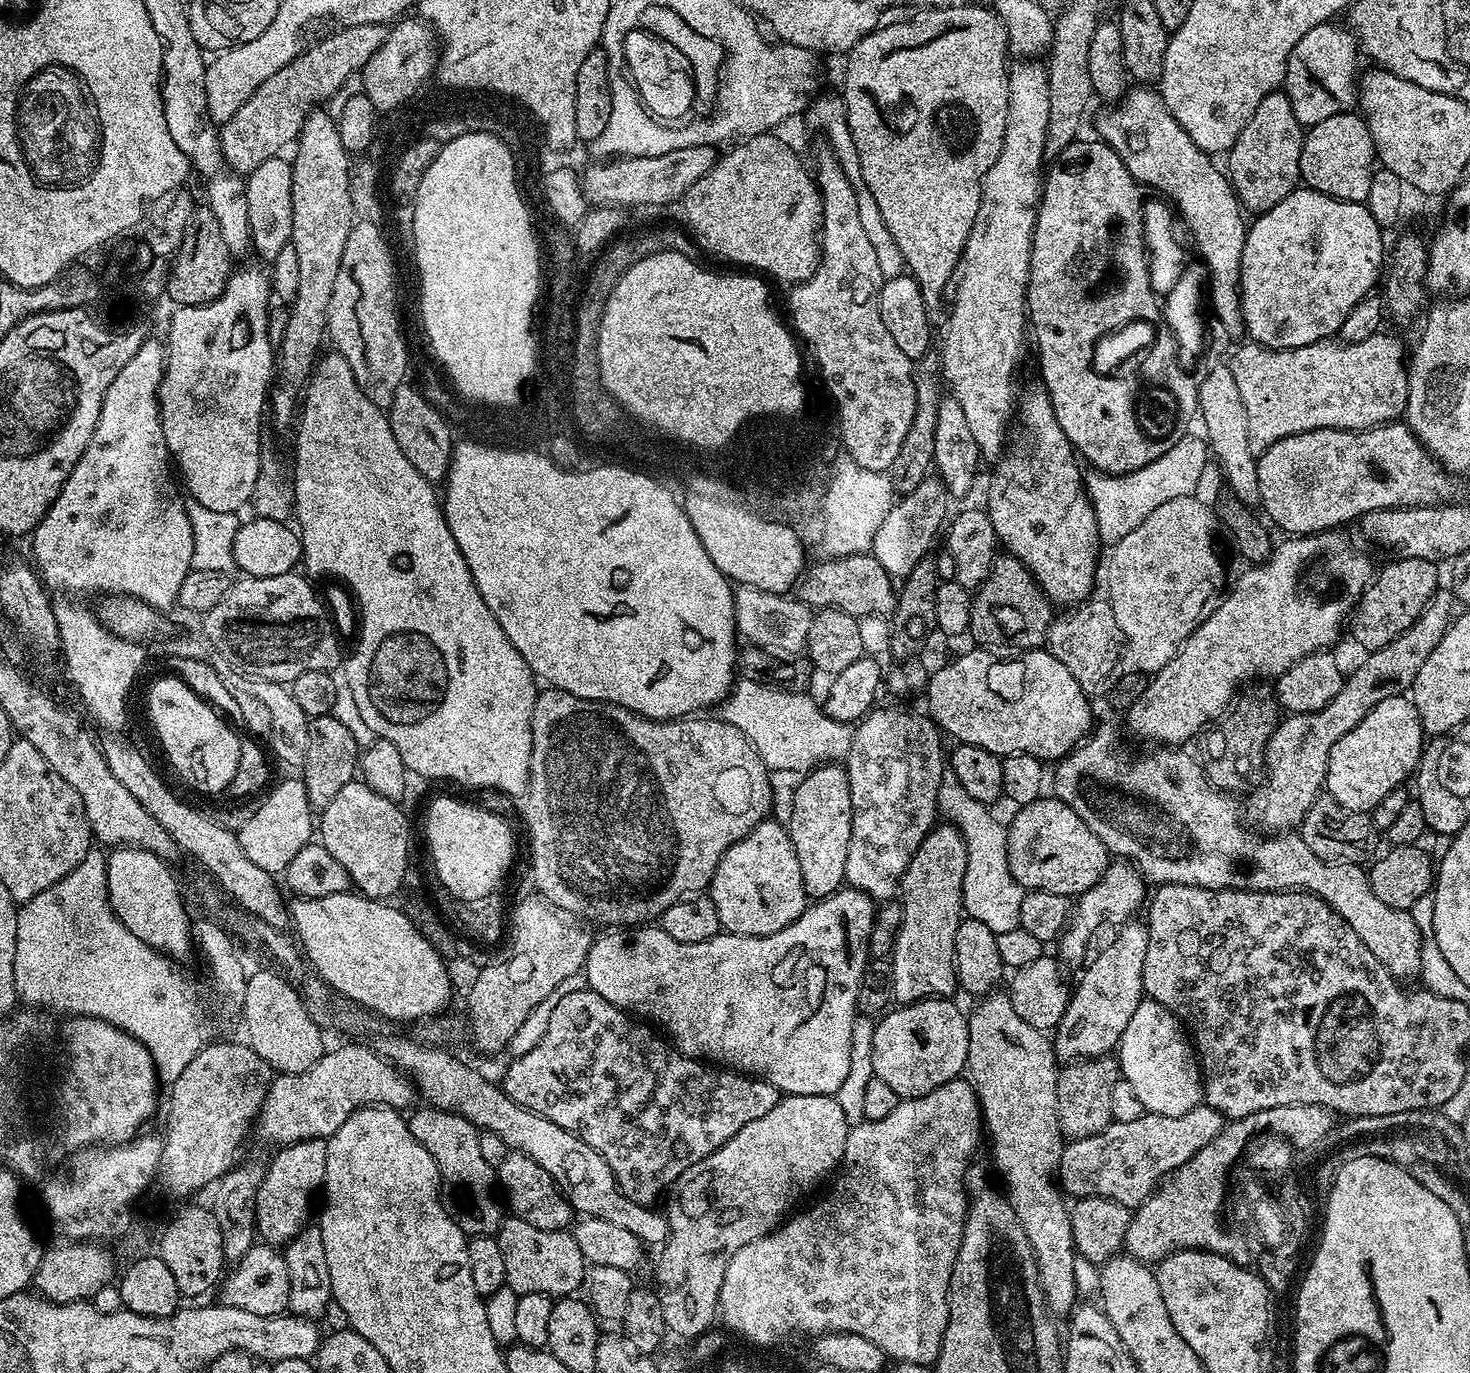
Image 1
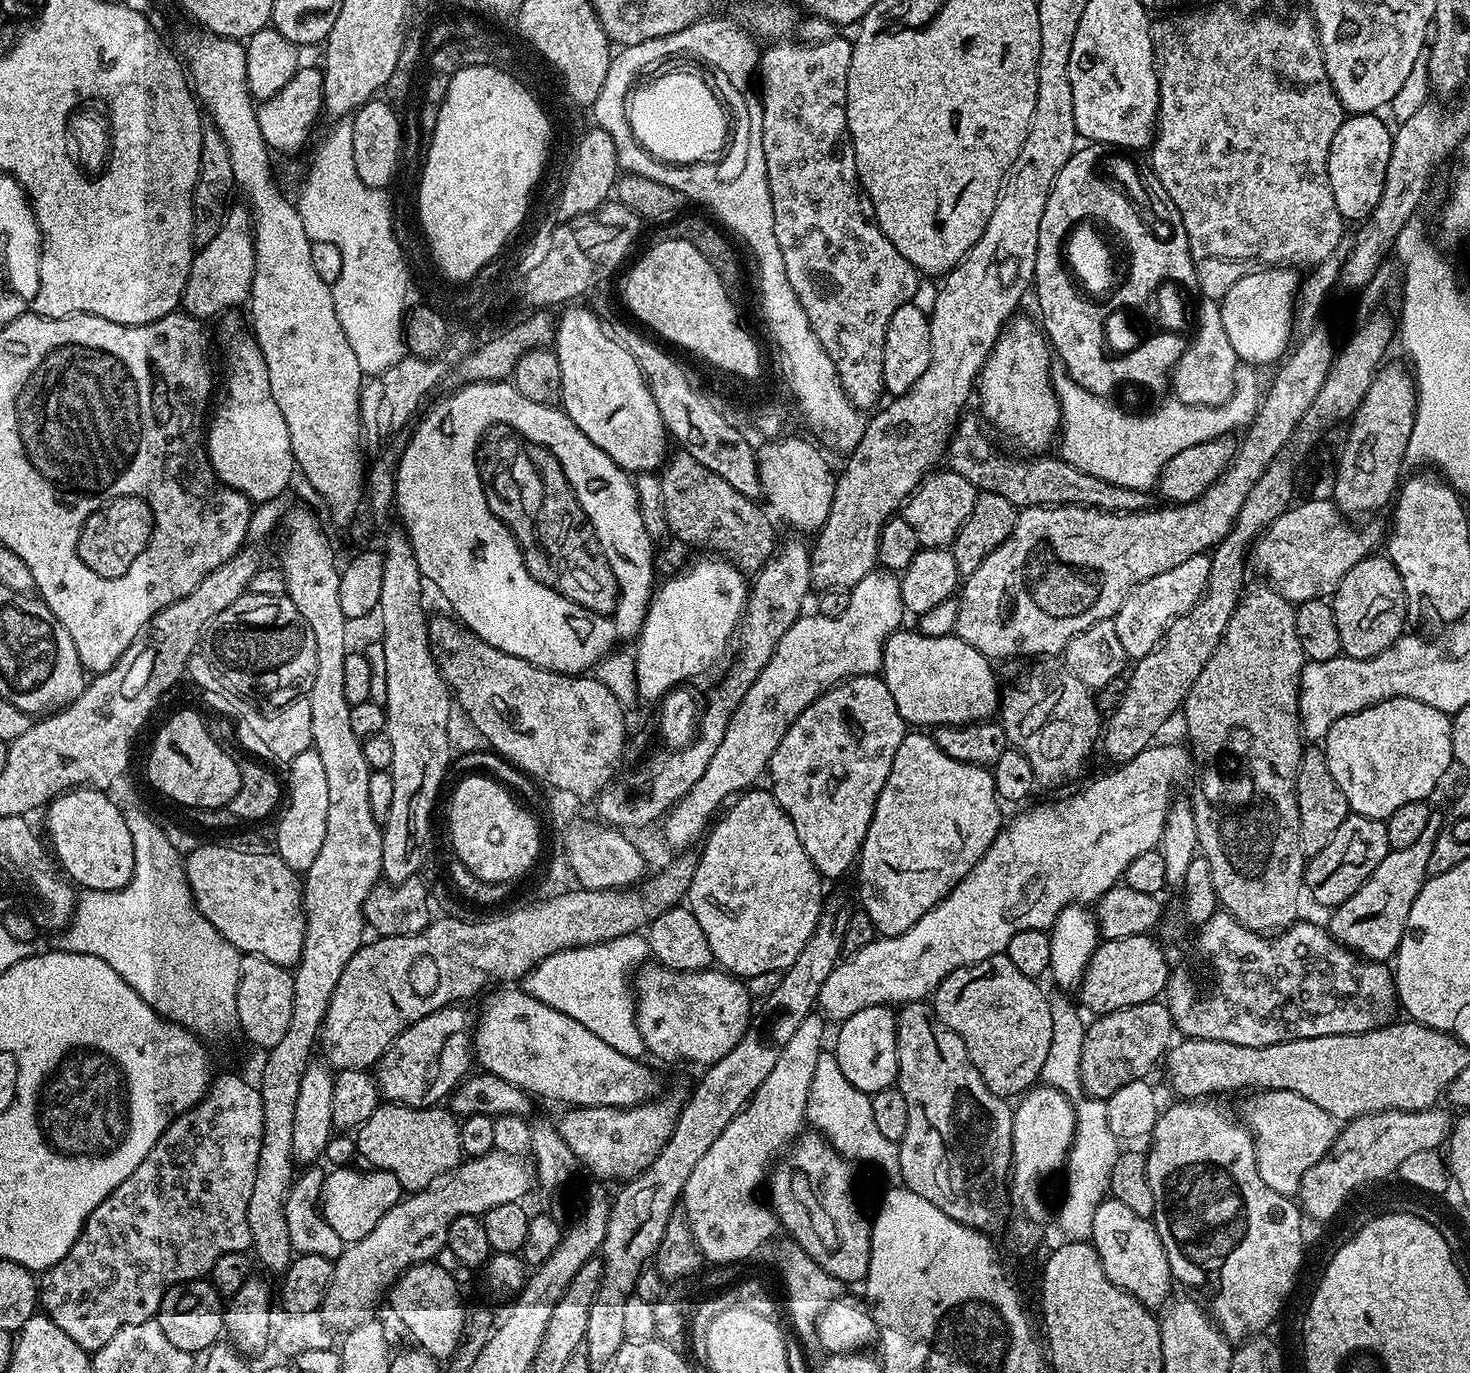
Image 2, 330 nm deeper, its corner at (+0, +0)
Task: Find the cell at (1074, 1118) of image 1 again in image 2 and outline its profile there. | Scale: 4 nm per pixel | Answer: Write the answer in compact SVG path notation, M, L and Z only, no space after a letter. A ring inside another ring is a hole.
M1159 999L1107 1012L1093 1021L1084 1029L1080 1073L1084 1091L1099 1100L1107 1100L1114 1090L1122 1090L1130 1082L1145 1079L1147 1072L1161 1063L1174 1040L1172 1015L1167 1003Z

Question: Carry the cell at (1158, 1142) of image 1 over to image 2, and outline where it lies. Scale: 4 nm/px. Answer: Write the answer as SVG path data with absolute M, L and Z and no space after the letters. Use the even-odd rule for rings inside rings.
M1274 1088L1249 1096L1252 1097L1244 1104L1242 1120L1252 1133L1258 1174L1279 1196L1295 1197L1306 1170L1331 1152L1338 1135L1338 1122L1326 1114L1322 1106L1314 1106L1310 1098L1302 1098L1302 1094L1294 1094L1291 1090Z

